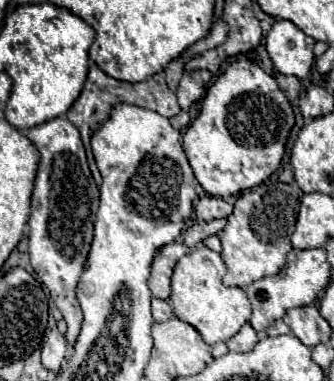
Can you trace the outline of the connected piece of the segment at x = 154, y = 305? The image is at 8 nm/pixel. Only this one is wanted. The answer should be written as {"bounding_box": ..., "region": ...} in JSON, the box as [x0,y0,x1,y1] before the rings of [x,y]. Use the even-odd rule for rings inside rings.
{"bounding_box":[151,297,173,323],"region":[[[153,297],[153,301],[151,301],[151,311],[153,311],[155,323],[163,323],[163,321],[173,317],[173,309],[171,309],[169,301],[163,301],[163,299],[157,299],[157,297]]]}

